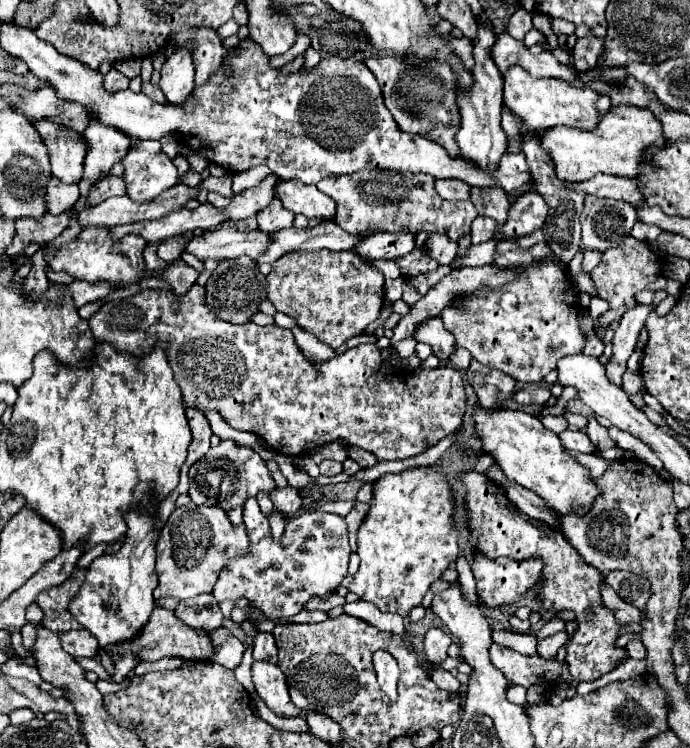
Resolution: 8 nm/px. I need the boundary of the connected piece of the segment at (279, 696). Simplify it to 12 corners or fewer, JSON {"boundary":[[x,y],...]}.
{"boundary":[[254,662],[256,694],[280,718],[304,714],[290,702],[284,672],[276,664]]}

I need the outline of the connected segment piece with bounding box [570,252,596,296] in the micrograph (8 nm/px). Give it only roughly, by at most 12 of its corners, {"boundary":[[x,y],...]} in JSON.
{"boundary":[[582,252],[570,264],[570,276],[582,292],[596,296],[590,274],[582,270]]}

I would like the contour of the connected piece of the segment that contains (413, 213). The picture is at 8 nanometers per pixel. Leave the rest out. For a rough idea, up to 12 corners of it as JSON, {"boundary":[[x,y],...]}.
{"boundary":[[328,176],[350,234],[438,232],[458,242],[478,212],[442,200],[434,178],[400,184]]}

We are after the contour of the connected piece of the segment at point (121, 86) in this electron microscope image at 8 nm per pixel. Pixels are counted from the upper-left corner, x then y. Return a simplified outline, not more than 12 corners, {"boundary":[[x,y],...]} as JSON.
{"boundary":[[114,68],[104,76],[110,94],[126,90],[130,80]]}

